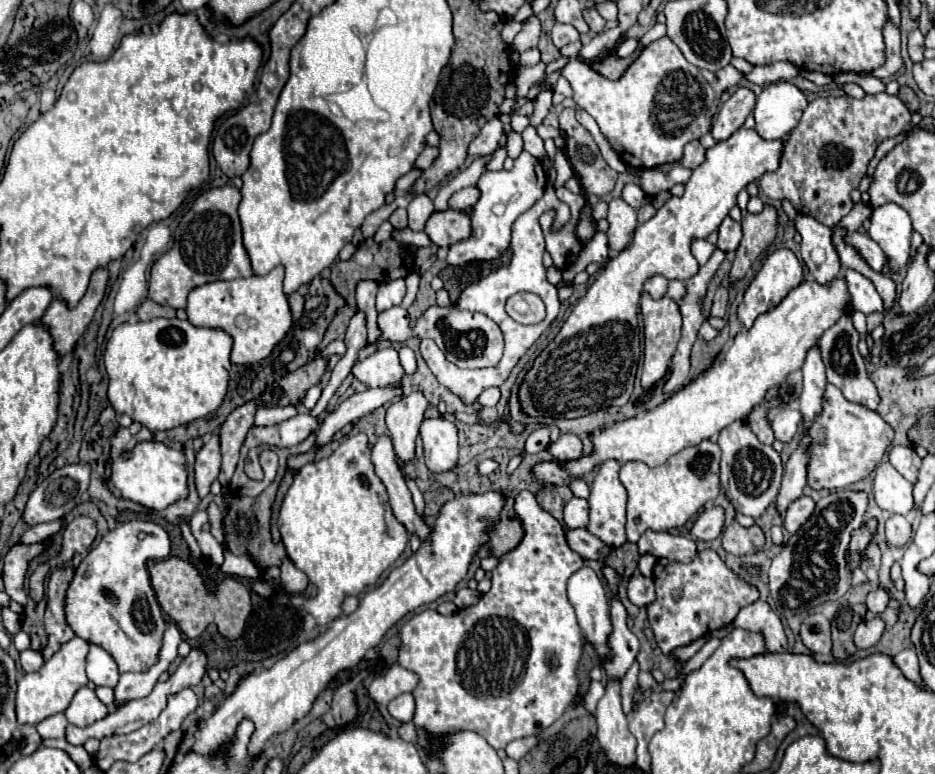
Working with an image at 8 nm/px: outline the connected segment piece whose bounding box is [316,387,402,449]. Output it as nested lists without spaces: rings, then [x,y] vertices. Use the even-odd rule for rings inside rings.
[[[386,387],[386,389],[366,389],[362,393],[356,393],[348,399],[344,399],[338,409],[328,413],[324,417],[318,433],[316,433],[316,447],[326,447],[332,443],[332,437],[336,431],[340,431],[346,423],[358,421],[370,411],[382,407],[386,401],[394,401],[402,395],[402,387]]]

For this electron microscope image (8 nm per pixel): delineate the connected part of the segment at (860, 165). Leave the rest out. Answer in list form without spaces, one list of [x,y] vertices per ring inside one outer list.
[[[878,93],[864,99],[820,97],[804,109],[800,125],[784,139],[780,167],[760,177],[760,189],[774,201],[790,199],[794,209],[832,227],[850,209],[850,191],[868,171],[876,147],[898,133],[912,133],[908,107],[894,95]]]

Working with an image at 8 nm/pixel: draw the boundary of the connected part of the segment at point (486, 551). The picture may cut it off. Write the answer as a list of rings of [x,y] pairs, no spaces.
[[[506,493],[502,521],[492,529],[492,539],[478,551],[478,557],[502,557],[522,541],[522,521],[514,513],[514,499]]]

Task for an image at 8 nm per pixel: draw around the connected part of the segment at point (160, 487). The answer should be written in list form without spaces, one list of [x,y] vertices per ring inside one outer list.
[[[144,441],[144,443],[138,443],[132,451],[122,453],[112,463],[110,481],[124,499],[140,503],[148,509],[166,509],[172,503],[188,497],[186,457],[182,451],[166,447],[164,443]]]

